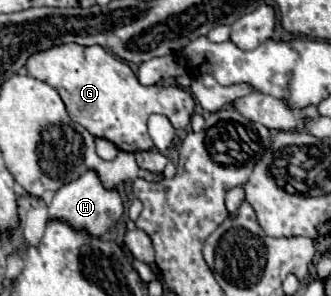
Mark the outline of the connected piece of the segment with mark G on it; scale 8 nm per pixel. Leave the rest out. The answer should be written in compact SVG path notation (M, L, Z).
M63 43L63 47L49 47L31 55L25 69L31 77L49 83L63 99L69 117L83 125L91 135L105 137L121 151L147 151L153 141L147 133L147 119L151 113L161 113L169 117L175 129L185 129L195 111L195 99L189 91L169 85L145 87L139 83L137 75L129 65L113 57L103 47L79 47L77 43Z

